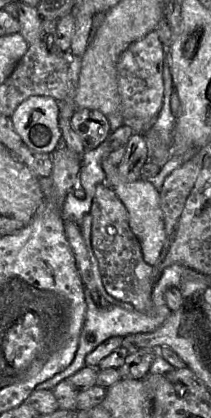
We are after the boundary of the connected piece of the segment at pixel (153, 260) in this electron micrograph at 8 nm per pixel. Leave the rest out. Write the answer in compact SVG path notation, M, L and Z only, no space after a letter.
M107 157L103 161L103 170L105 172L106 185L115 192L127 209L129 225L140 242L144 261L154 268L160 258L166 240L164 216L159 202L159 191L151 183L141 179L135 182L124 182L119 175L118 168L112 165Z

